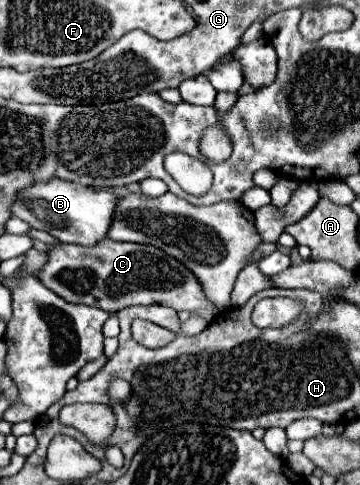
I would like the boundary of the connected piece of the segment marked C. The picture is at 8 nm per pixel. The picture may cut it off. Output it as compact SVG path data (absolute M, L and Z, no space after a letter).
M109 238L99 240L95 246L53 244L47 248L47 262L37 272L37 278L45 288L71 304L97 306L111 314L129 306L163 304L177 312L203 312L209 322L217 316L217 308L203 296L195 276L179 260L155 246L113 242Z

